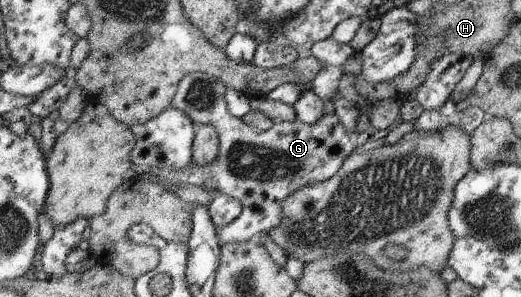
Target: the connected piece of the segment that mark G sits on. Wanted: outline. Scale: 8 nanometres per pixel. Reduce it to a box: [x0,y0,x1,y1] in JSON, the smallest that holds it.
[149,37,356,245]

